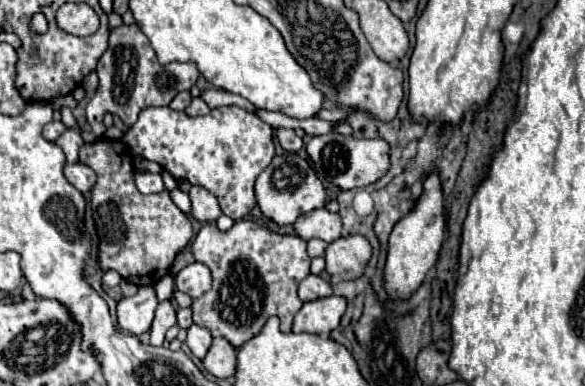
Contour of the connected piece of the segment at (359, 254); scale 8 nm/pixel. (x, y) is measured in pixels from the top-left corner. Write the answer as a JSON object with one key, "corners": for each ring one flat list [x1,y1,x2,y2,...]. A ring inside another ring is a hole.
{"corners":[[347,236,329,244,327,254,327,272,339,276,341,280,357,280,363,276,367,262,371,260,371,244,363,236]]}

